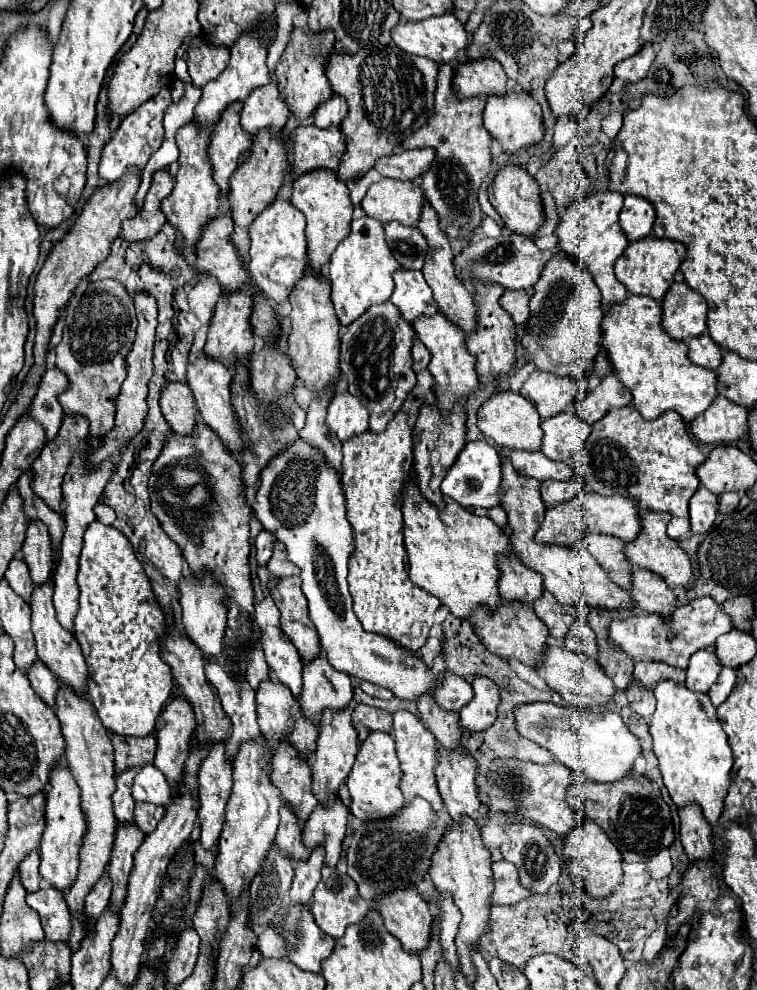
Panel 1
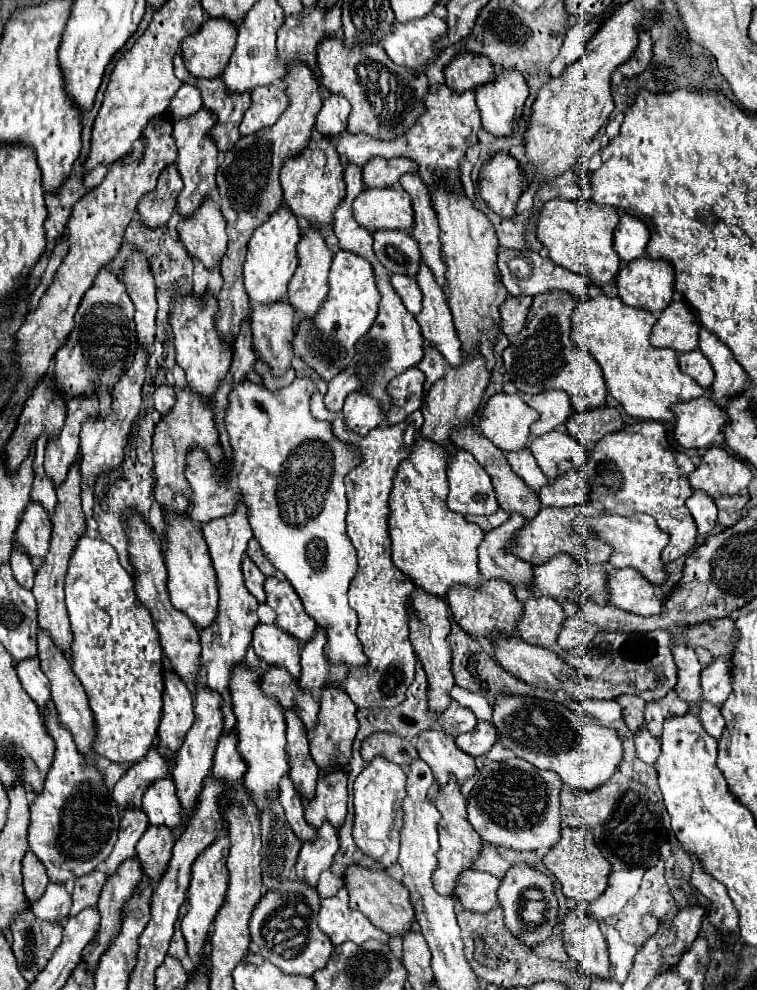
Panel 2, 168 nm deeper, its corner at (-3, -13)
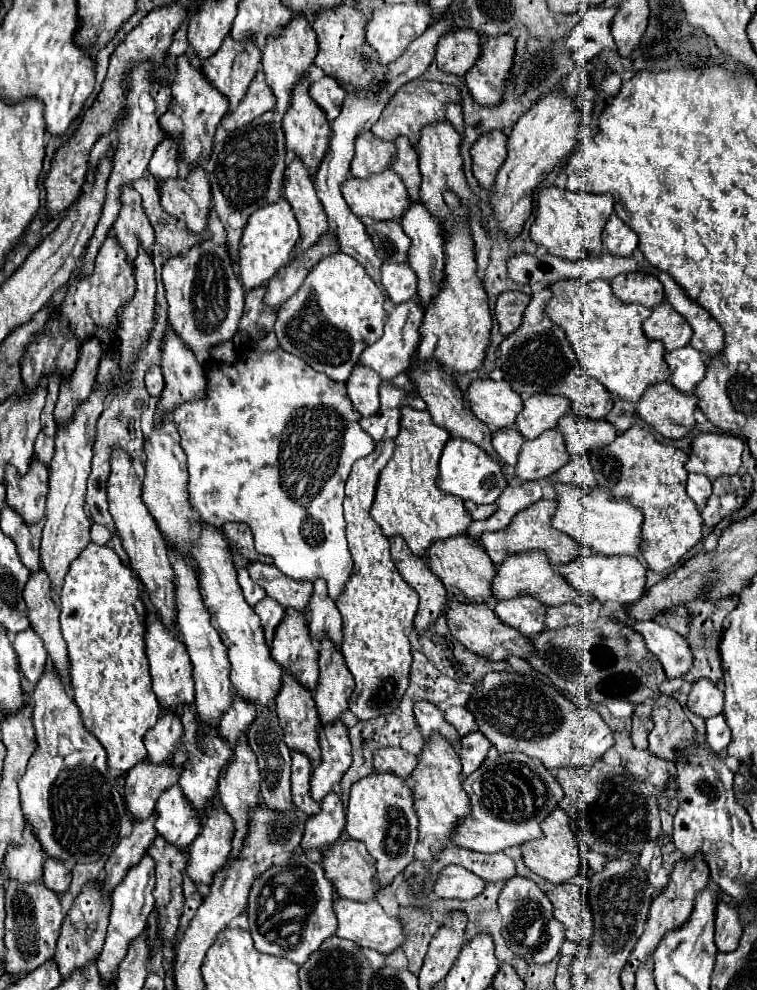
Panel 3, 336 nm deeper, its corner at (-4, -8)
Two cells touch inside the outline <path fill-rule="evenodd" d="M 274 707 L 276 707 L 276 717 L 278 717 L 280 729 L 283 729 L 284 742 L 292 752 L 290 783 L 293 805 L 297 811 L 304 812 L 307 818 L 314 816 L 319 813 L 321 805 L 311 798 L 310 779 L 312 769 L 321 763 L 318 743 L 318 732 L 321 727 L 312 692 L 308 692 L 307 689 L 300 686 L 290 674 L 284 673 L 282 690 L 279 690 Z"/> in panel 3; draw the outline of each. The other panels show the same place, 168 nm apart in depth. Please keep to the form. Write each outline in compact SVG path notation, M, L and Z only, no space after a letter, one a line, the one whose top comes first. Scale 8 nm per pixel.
M290 674L282 676L282 690L279 690L278 698L275 700L276 717L278 717L280 729L283 729L284 742L287 748L293 752L305 754L311 761L312 767L321 763L320 748L318 743L318 732L320 732L320 721L313 700L312 692L308 692L300 686Z
M292 753L290 783L293 805L297 811L304 812L307 818L318 814L321 808L320 803L311 798L312 769L311 761L305 757L305 754Z

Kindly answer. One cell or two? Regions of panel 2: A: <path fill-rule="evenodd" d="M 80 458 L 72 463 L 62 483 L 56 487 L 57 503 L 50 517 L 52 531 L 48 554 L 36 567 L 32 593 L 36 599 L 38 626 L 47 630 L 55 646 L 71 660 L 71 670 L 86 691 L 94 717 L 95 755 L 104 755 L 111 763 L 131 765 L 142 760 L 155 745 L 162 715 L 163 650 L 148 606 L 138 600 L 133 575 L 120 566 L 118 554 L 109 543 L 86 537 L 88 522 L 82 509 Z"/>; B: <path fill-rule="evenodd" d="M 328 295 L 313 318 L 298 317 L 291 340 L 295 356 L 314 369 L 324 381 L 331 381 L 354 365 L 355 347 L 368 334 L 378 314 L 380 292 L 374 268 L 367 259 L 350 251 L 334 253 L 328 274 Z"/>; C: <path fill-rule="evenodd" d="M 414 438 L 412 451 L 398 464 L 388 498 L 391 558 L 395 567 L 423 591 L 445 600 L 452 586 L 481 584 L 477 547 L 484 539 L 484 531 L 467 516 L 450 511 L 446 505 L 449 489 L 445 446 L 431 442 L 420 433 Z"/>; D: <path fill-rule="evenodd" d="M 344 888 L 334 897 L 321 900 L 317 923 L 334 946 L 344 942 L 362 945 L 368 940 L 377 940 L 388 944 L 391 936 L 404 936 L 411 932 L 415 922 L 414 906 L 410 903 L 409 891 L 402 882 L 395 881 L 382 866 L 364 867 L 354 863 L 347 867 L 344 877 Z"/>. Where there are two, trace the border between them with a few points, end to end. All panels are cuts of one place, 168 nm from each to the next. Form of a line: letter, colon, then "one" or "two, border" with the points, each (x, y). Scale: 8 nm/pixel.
A: two, border (84, 536), (75, 544), (69, 556), (63, 578), (64, 604), (71, 631), (69, 655)
B: one
C: one
D: two, border (345, 887), (348, 905), (362, 912), (376, 926), (390, 936)

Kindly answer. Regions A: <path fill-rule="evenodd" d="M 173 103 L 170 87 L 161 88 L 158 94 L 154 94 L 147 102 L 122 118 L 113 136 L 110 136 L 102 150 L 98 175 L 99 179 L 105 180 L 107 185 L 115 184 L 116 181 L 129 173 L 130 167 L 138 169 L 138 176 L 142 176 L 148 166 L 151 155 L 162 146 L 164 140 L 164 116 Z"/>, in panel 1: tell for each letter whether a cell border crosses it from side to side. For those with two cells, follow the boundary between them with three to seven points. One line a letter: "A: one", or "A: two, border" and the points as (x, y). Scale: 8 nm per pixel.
A: one

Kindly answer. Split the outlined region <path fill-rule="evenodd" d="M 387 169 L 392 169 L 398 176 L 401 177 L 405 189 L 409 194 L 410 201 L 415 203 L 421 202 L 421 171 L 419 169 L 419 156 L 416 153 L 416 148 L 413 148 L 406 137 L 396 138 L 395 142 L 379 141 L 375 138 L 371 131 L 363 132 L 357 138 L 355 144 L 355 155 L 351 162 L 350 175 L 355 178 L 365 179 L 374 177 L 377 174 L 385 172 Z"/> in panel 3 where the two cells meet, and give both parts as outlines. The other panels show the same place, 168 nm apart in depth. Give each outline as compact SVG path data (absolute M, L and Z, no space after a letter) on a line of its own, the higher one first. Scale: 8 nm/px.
M371 131L363 132L355 144L350 175L365 179L383 173L390 169L396 152L394 142L379 141Z
M406 137L396 138L396 156L394 161L391 161L391 167L398 176L401 177L405 189L409 194L410 201L415 203L421 202L421 171L419 169L419 156L416 153L416 148L413 148Z

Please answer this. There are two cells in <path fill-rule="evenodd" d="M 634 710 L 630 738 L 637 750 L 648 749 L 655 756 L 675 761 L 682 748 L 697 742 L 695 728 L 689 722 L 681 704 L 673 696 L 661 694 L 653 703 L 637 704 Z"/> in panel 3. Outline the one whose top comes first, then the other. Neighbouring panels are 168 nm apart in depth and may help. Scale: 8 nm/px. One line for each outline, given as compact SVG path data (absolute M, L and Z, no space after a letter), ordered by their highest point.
M661 694L651 703L654 725L648 737L648 750L655 756L675 761L682 748L696 743L695 728L681 704L669 694Z
M637 704L634 710L630 738L635 748L643 751L648 749L648 737L654 725L650 716L651 704Z

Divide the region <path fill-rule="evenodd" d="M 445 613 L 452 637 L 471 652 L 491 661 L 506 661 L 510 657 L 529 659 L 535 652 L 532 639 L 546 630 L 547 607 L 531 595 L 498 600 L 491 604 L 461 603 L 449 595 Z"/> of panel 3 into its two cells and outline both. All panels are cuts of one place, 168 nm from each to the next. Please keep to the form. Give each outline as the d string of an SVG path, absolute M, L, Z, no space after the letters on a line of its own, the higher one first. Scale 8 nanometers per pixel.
M449 595L448 610L445 613L452 637L466 646L471 652L491 661L506 661L510 657L529 659L535 652L532 640L523 636L519 630L501 622L495 615L491 604L476 605L461 603Z
M531 595L498 600L492 606L501 622L519 630L530 640L546 630L548 604L540 602Z

